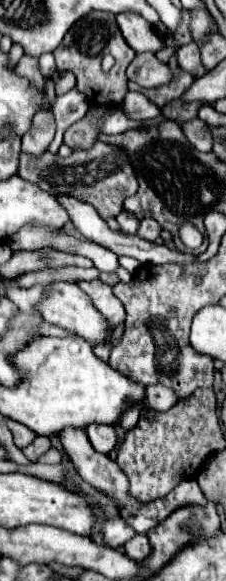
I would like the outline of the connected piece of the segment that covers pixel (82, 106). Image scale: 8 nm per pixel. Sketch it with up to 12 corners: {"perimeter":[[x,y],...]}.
{"perimeter":[[73,88],[53,104],[57,132],[49,152],[57,154],[65,130],[89,110]]}

